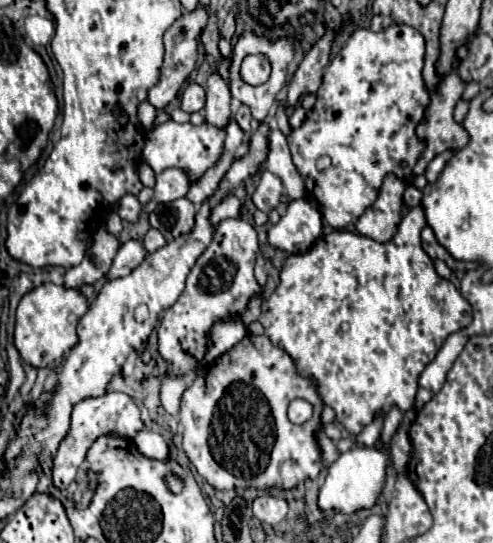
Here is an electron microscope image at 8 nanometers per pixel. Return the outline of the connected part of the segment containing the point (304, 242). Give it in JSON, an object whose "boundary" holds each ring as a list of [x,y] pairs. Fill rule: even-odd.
{"boundary":[[[296,199],[288,205],[286,215],[268,231],[268,243],[280,251],[308,251],[322,233],[322,215],[314,201]]]}

